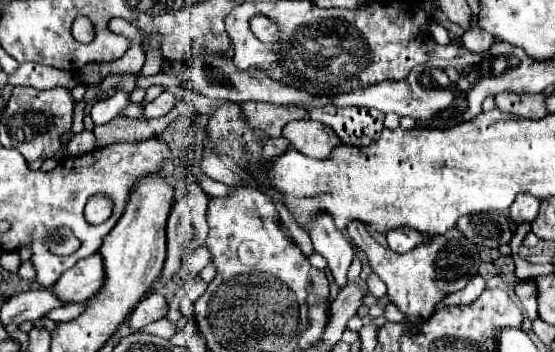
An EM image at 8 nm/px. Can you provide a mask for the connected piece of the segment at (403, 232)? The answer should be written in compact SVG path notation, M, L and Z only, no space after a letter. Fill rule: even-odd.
M398 228L398 230L390 230L386 234L388 238L388 246L398 252L398 254L404 254L404 252L410 252L414 250L418 244L424 244L424 238L418 236L418 232L410 230L410 228Z

